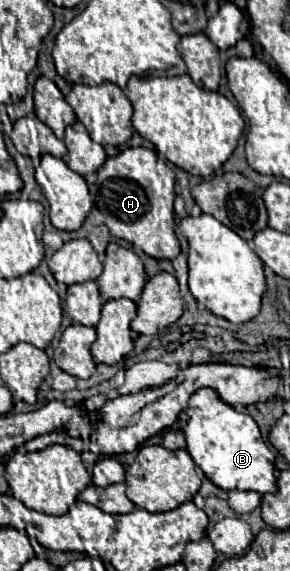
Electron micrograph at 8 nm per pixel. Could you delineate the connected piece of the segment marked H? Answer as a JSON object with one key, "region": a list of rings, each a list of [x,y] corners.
{"region":[[[125,148],[97,170],[99,194],[97,208],[105,216],[105,226],[117,238],[141,248],[147,256],[157,260],[173,260],[179,256],[179,240],[175,236],[173,198],[175,174],[173,170],[149,148]]]}

